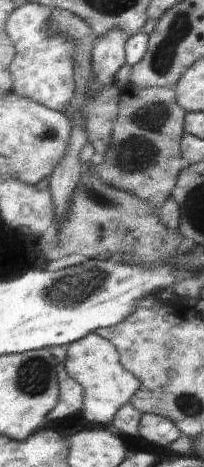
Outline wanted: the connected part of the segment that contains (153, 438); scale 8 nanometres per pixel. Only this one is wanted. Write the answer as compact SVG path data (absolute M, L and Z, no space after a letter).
M141 413L139 440L146 444L158 444L167 448L181 434L172 420L156 416L156 414Z

